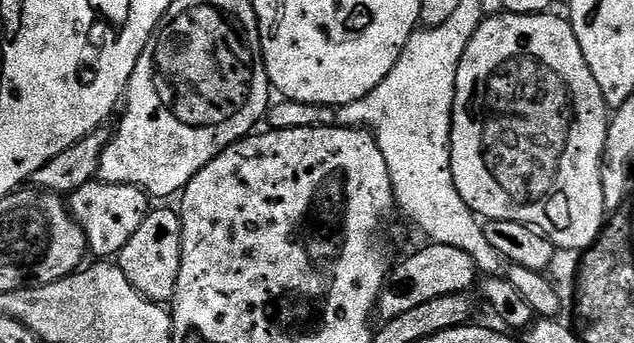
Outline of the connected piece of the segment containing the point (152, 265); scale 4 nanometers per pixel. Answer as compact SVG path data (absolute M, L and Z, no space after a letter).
M158 208L147 212L140 230L132 234L128 246L120 250L116 263L124 270L124 278L136 286L141 296L153 304L169 305L174 298L176 278L180 274L180 254L182 253L182 217L170 208Z

